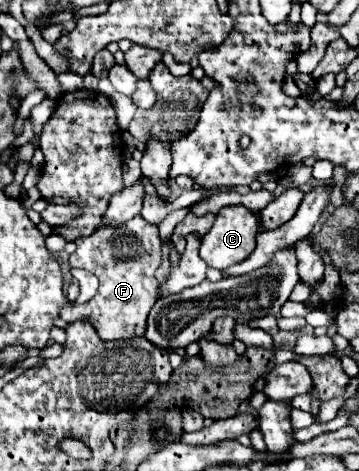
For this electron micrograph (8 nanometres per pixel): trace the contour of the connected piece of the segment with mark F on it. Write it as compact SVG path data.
M137 216L121 228L101 226L91 236L75 240L75 244L77 250L69 256L69 264L95 274L99 278L99 292L85 304L63 306L59 310L59 318L69 324L89 318L89 324L105 342L143 336L149 308L155 304L159 292L159 282L155 280L155 270L161 264L161 240L157 226Z

